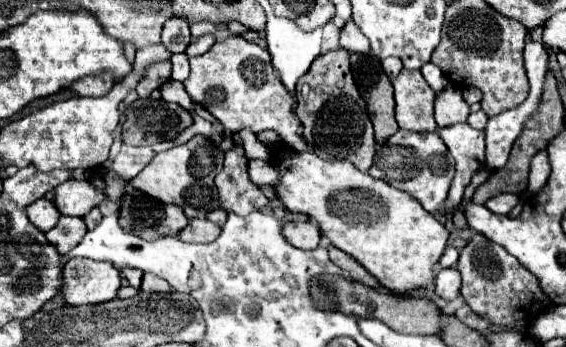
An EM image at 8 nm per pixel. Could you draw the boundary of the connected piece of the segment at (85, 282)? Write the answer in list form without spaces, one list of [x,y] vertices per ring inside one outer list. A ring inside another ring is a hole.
[[[87,257],[69,259],[63,267],[63,295],[67,305],[103,303],[117,297],[121,273],[109,261],[91,261]]]

